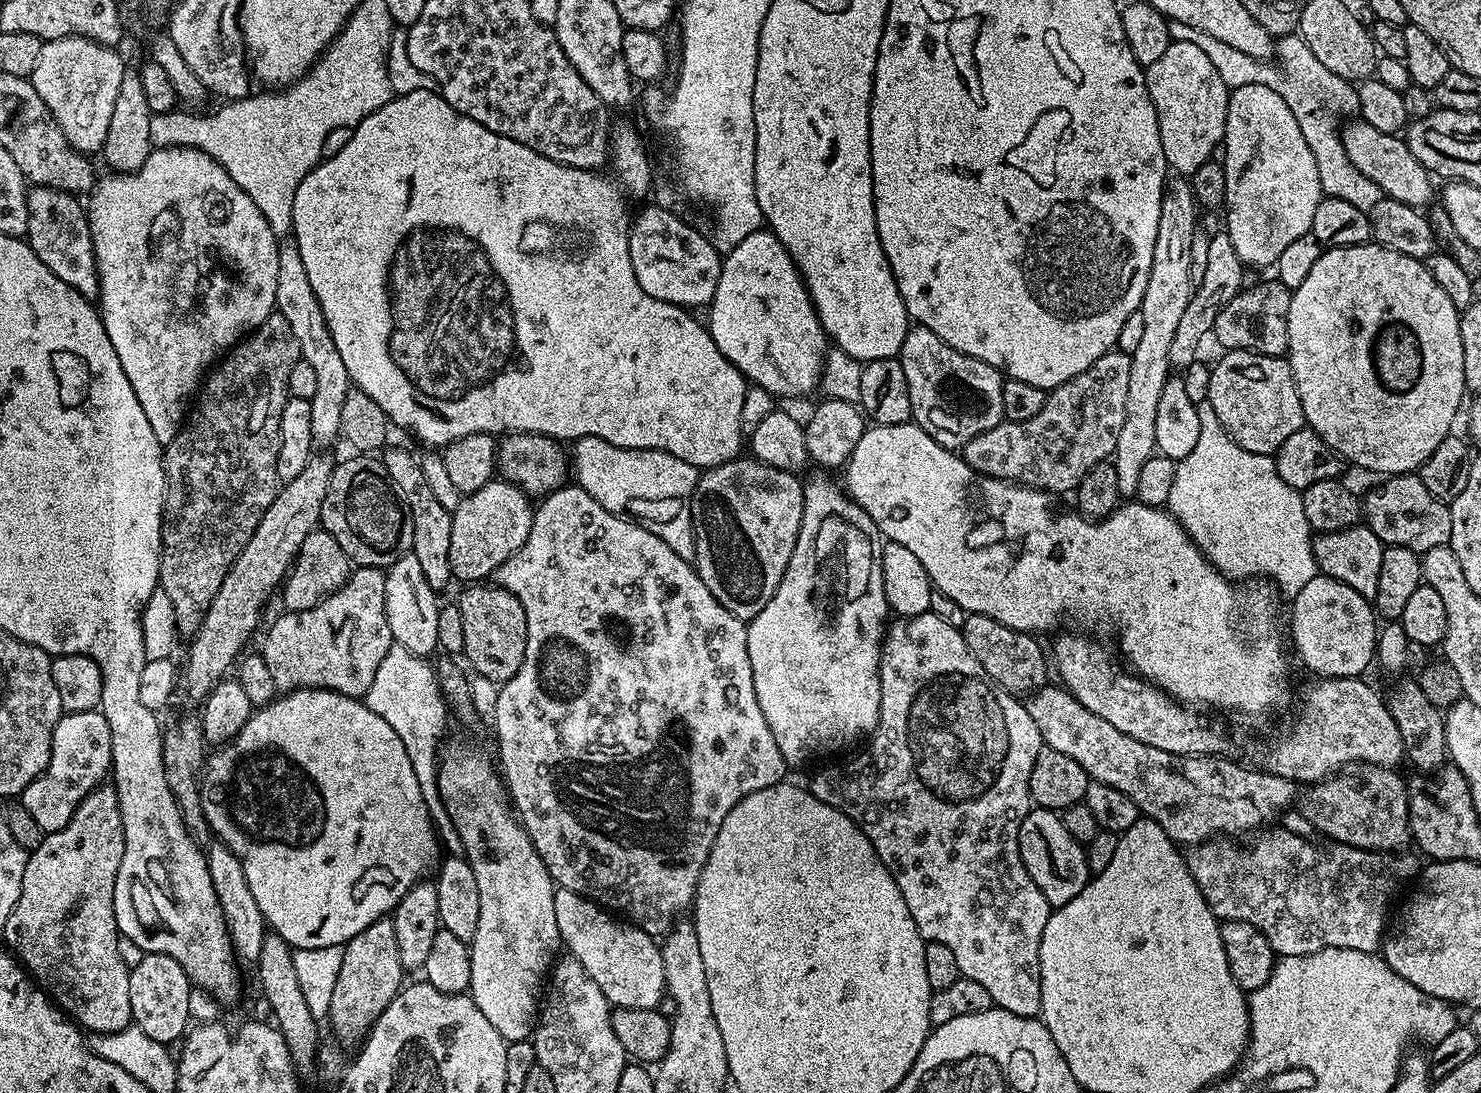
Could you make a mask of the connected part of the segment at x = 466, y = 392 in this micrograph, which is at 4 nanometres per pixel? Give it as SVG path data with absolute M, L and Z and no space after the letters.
M427 88L426 90L414 90L405 96L393 95L386 106L374 110L362 122L351 129L348 141L327 158L321 159L306 178L298 186L298 194L294 194L294 218L292 219L291 235L298 254L302 254L302 263L306 265L306 274L310 278L310 286L314 286L314 294L318 298L318 306L322 306L322 314L326 318L326 326L330 330L330 338L334 338L334 346L338 346L338 354L342 354L342 363L346 365L349 381L355 387L361 388L388 416L393 425L401 424L409 428L420 440L425 440L428 446L447 446L464 436L473 436L479 432L489 434L511 434L514 432L529 432L539 436L549 436L552 440L561 442L575 442L584 436L602 438L614 446L623 448L656 448L659 452L674 454L674 458L682 458L682 462L690 462L697 470L716 468L719 464L725 464L737 459L740 452L740 415L744 412L744 387L746 381L744 375L724 357L722 350L714 346L714 338L708 333L707 327L695 320L695 315L689 314L679 304L662 302L658 298L650 298L642 286L638 286L638 278L634 274L634 262L630 262L630 242L628 241L628 229L630 227L630 212L628 216L628 204L624 201L624 192L600 170L586 168L572 168L568 164L559 164L534 150L530 146L522 146L522 142L514 142L505 136L499 136L494 130L486 130L474 118L466 118L450 102L446 102L440 96L439 91Z

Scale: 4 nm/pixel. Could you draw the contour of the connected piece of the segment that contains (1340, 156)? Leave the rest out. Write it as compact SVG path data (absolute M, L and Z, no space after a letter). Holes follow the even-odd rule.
M1177 20L1169 23L1168 29L1173 40L1182 42L1194 42L1203 52L1210 57L1210 63L1214 70L1222 77L1222 82L1231 90L1238 86L1270 86L1286 106L1290 106L1290 114L1298 118L1298 127L1302 130L1306 143L1310 146L1310 154L1314 154L1314 162L1318 166L1318 178L1322 182L1322 190L1325 196L1342 198L1351 202L1354 206L1365 210L1374 206L1382 198L1382 193L1370 178L1363 176L1353 166L1346 154L1344 144L1340 141L1342 121L1352 118L1359 113L1358 88L1351 80L1338 78L1318 58L1314 58L1310 46L1298 34L1282 36L1274 44L1274 61L1250 58L1250 54L1242 54L1242 50L1234 50L1234 46L1226 46L1222 38L1214 38L1214 34L1206 34L1194 26L1186 26ZM1343 116L1348 116L1344 117Z

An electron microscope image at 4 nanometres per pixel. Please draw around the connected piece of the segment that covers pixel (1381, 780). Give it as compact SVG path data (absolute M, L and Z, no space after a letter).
M1365 764L1363 766L1353 767L1351 770L1341 771L1339 774L1329 776L1327 780L1323 781L1322 788L1324 788L1324 796L1308 796L1304 800L1304 816L1321 832L1324 836L1329 836L1329 841L1338 844L1349 844L1355 848L1365 848L1368 852L1382 852L1385 854L1395 853L1404 843L1409 843L1410 829L1408 827L1408 786L1405 777L1399 776L1399 771L1390 768L1379 768L1373 764Z

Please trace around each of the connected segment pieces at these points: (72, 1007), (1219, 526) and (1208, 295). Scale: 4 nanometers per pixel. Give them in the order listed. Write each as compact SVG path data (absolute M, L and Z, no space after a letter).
M101 786L95 788L90 795L82 798L78 810L74 810L72 821L62 830L50 832L45 835L37 848L28 852L26 870L22 874L22 894L18 894L18 902L14 902L14 910L10 910L10 918L6 918L6 926L2 930L3 943L7 945L17 961L30 973L31 979L48 993L49 997L81 1029L92 1034L102 1032L117 1032L132 1024L132 1011L130 1010L130 978L128 977L130 965L124 961L118 950L118 942L122 939L118 930L118 922L114 918L114 882L118 878L118 866L122 866L122 850L124 849L124 831L122 830L122 814L118 806L118 794L115 787Z
M1208 399L1198 404L1196 409L1196 420L1202 425L1198 429L1198 443L1194 445L1194 450L1190 450L1190 454L1186 454L1186 458L1175 465L1176 473L1168 488L1167 511L1188 531L1188 536L1200 547L1201 554L1215 566L1220 575L1233 582L1263 578L1274 585L1285 601L1290 602L1298 590L1310 582L1310 578L1318 575L1312 549L1314 531L1306 518L1301 489L1286 486L1286 482L1278 478L1276 462L1272 456L1242 450L1242 446L1238 446L1238 442L1226 434Z
M1217 231L1210 239L1206 274L1202 282L1195 285L1190 302L1178 322L1170 345L1170 362L1173 369L1183 370L1197 363L1199 356L1196 355L1199 354L1204 339L1212 336L1212 327L1222 306L1226 306L1226 302L1230 302L1230 298L1234 298L1245 287L1244 272L1246 273L1246 266L1238 258L1238 254L1234 254L1234 244L1230 242L1227 231Z

